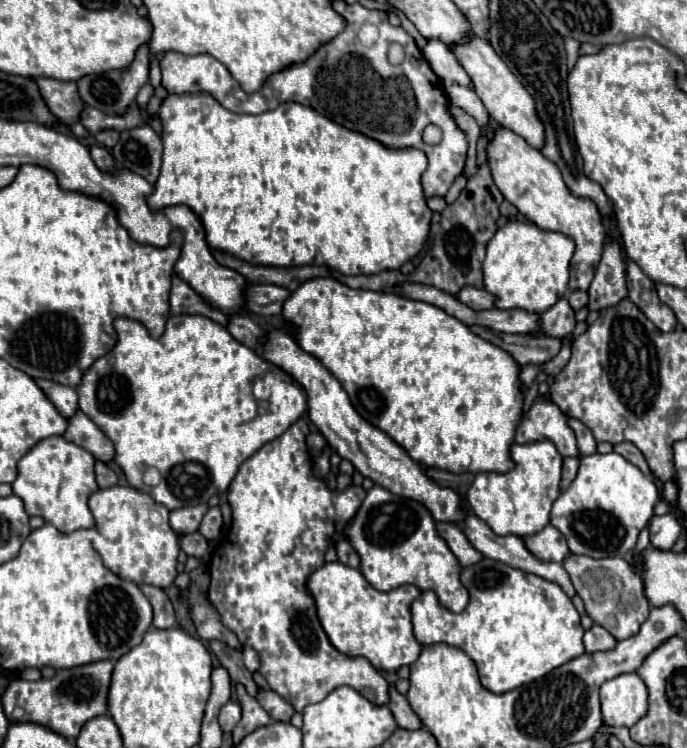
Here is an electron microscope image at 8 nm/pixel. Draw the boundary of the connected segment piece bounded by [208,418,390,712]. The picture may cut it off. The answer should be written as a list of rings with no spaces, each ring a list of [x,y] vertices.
[[[300,418],[300,420],[296,420],[280,438],[274,438],[272,442],[264,444],[256,454],[252,454],[252,458],[248,458],[248,460],[240,466],[236,478],[232,480],[232,484],[230,484],[230,488],[228,488],[228,502],[230,502],[230,506],[232,506],[232,528],[230,528],[230,534],[226,536],[226,540],[220,542],[220,546],[216,548],[216,556],[214,556],[212,564],[208,566],[208,568],[210,568],[210,576],[212,576],[212,580],[210,580],[210,590],[208,590],[208,598],[210,598],[210,602],[214,604],[214,608],[218,610],[220,618],[222,618],[222,624],[224,624],[228,630],[232,630],[244,646],[250,646],[250,648],[254,648],[254,650],[260,654],[262,666],[260,666],[258,672],[266,678],[266,682],[270,684],[270,688],[272,688],[274,692],[278,692],[282,698],[286,698],[286,700],[294,706],[294,710],[302,712],[308,704],[324,700],[324,698],[326,698],[334,688],[338,688],[338,686],[350,686],[350,688],[354,688],[356,692],[360,692],[364,698],[368,698],[372,704],[376,704],[376,706],[386,706],[386,704],[388,704],[388,690],[390,690],[390,684],[386,682],[386,678],[382,678],[380,672],[378,672],[366,658],[348,658],[348,656],[340,654],[340,652],[330,644],[326,632],[322,630],[322,626],[320,626],[320,622],[318,622],[318,618],[316,618],[314,600],[312,600],[312,596],[306,592],[306,578],[310,576],[310,572],[314,572],[318,566],[324,564],[324,552],[326,552],[326,548],[328,548],[330,544],[336,544],[338,540],[344,538],[344,526],[346,526],[346,524],[350,522],[350,518],[356,514],[356,510],[360,508],[360,504],[362,504],[362,500],[364,500],[364,494],[366,494],[366,492],[362,490],[362,486],[350,486],[350,488],[346,488],[346,490],[330,490],[322,480],[318,480],[318,478],[312,474],[312,460],[310,460],[308,450],[306,450],[306,436],[308,436],[308,424],[306,424],[304,418]]]

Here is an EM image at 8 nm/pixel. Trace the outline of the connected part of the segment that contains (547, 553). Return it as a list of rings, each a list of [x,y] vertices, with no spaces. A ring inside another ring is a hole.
[[[550,524],[538,534],[530,534],[528,538],[522,540],[532,552],[532,556],[538,558],[540,562],[562,562],[570,554],[564,536]]]

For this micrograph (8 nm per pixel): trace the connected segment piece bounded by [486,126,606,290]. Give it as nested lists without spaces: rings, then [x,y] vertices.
[[[504,126],[494,128],[494,138],[486,146],[486,156],[498,190],[518,208],[520,214],[538,228],[562,232],[576,242],[574,262],[570,262],[570,290],[588,290],[606,240],[606,228],[596,204],[586,198],[574,198],[566,188],[560,170],[556,170],[556,164],[548,162],[540,150],[532,148],[524,138]]]

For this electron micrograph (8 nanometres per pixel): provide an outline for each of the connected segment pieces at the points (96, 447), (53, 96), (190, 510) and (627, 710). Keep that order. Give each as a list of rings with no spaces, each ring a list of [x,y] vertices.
[[[76,410],[76,414],[72,418],[68,418],[68,428],[64,432],[64,438],[68,442],[74,442],[74,444],[86,448],[102,462],[108,462],[114,458],[112,442],[108,442],[104,432],[82,410]]]
[[[38,78],[36,82],[54,116],[58,116],[64,124],[76,124],[80,120],[84,102],[78,94],[76,82],[62,82],[54,78]]]
[[[198,504],[198,506],[186,506],[180,510],[172,510],[170,512],[170,526],[178,536],[184,534],[194,534],[206,514],[208,506],[206,504]]]
[[[622,674],[602,684],[600,704],[604,724],[630,728],[648,710],[648,690],[638,674]]]

